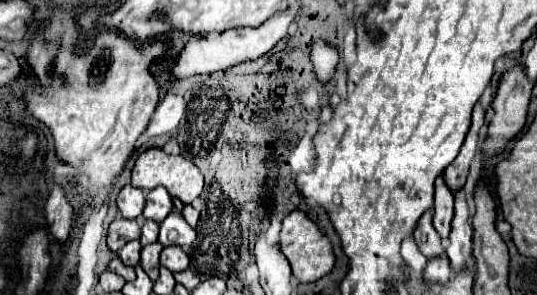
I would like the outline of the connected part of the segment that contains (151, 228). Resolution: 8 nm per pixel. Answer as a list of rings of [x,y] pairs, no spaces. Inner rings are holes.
[[[146,220],[146,222],[142,224],[140,244],[146,246],[146,244],[150,244],[150,242],[156,242],[156,238],[158,238],[158,224],[154,224],[152,220]]]

